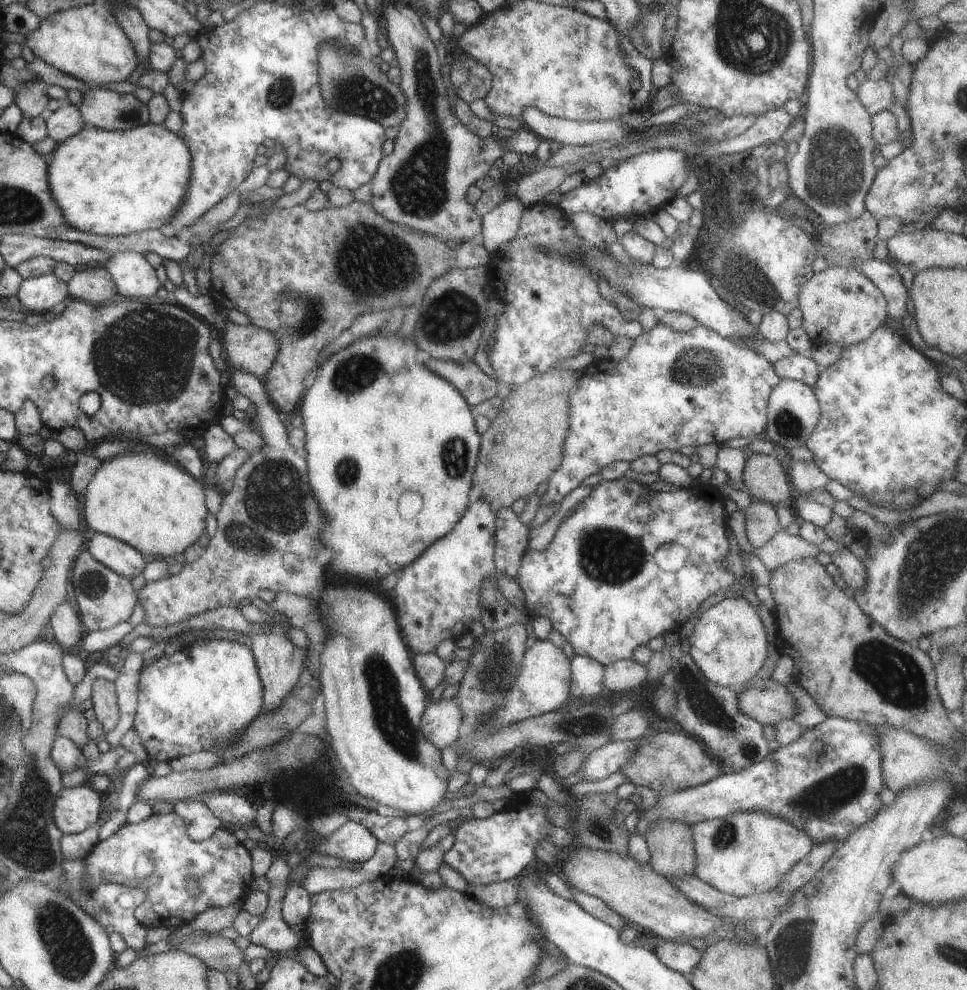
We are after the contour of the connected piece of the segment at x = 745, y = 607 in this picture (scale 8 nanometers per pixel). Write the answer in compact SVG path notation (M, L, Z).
M745 597L726 598L698 618L690 636L690 657L713 684L732 689L755 678L766 662L768 640L756 608Z

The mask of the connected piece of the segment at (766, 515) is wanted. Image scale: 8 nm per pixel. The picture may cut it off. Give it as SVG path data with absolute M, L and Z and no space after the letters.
M753 499L743 512L746 517L746 536L754 550L764 547L781 530L773 504Z

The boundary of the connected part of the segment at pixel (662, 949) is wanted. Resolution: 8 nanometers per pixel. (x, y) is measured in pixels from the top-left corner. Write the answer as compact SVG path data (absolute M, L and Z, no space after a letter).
M666 941L655 952L656 957L667 968L678 973L690 973L700 962L702 952L687 943Z

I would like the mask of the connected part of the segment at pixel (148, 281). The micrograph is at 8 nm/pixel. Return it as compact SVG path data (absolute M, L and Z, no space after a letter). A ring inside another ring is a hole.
M131 251L114 254L114 258L105 262L104 268L121 298L156 299L158 290L163 286L157 277L157 270L150 266L145 256Z

